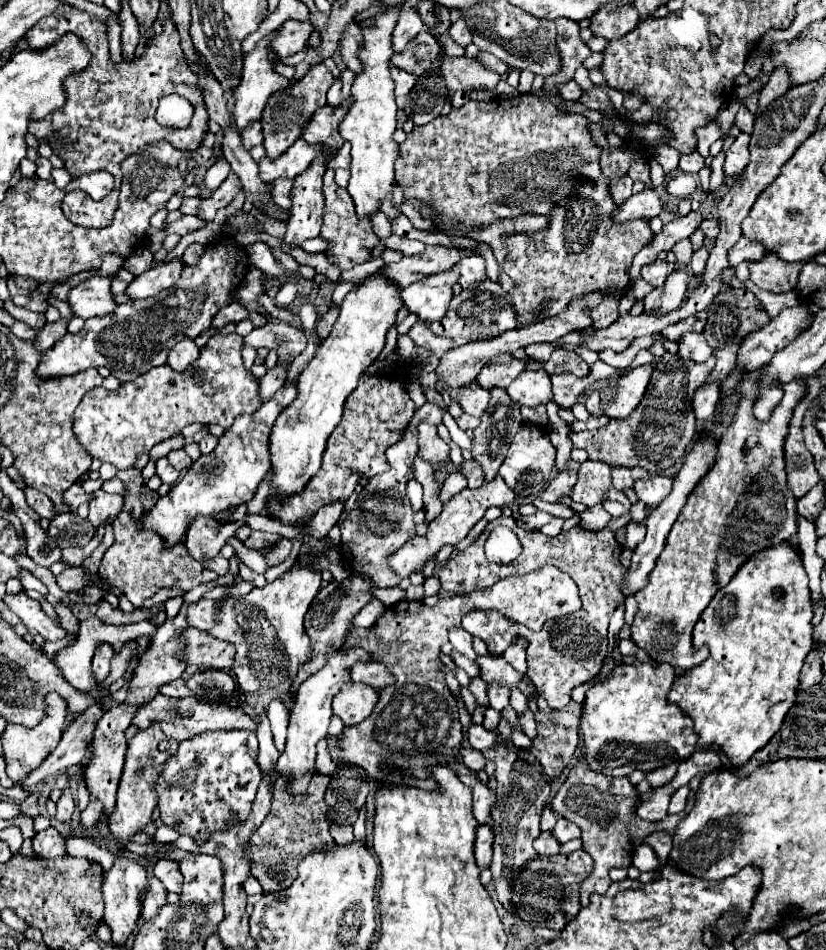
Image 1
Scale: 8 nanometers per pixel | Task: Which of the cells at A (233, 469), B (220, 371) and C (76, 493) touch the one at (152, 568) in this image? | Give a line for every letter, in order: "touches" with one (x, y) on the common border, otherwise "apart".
A: touches (156, 534)
B: touches (126, 468)
C: apart

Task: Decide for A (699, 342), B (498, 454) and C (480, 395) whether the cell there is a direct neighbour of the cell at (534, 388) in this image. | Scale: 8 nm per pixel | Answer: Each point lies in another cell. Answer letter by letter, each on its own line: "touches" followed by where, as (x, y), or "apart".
A: apart
B: touches (511, 399)
C: apart

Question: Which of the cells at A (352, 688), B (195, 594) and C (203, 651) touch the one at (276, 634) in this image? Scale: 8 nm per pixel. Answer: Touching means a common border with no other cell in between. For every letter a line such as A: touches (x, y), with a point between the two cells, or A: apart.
A: apart
B: touches (194, 601)
C: touches (219, 639)

